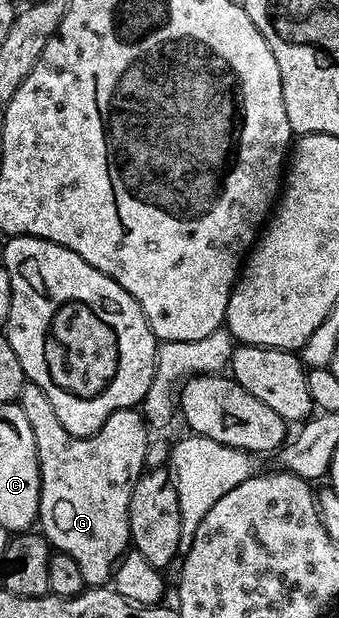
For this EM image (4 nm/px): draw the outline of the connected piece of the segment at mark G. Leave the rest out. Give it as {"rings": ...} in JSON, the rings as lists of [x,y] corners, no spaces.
{"rings":[[[27,382],[23,387],[20,402],[24,409],[24,417],[28,417],[28,425],[32,425],[32,437],[36,437],[38,446],[38,468],[42,474],[38,506],[41,534],[55,552],[72,557],[72,561],[76,561],[87,587],[107,586],[113,580],[114,568],[131,546],[130,498],[135,481],[142,476],[148,463],[147,423],[141,410],[131,409],[112,413],[112,417],[104,421],[104,425],[95,435],[77,439],[66,432],[64,425],[60,425],[56,409],[52,409],[48,397],[44,397],[44,393],[35,383]]]}

